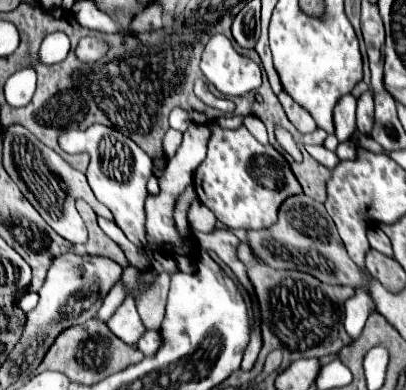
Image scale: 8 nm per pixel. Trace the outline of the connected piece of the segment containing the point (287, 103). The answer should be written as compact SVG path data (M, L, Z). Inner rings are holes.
M285 91L279 93L279 101L281 101L281 105L283 105L283 109L285 109L287 117L289 117L289 121L291 121L301 133L311 133L311 131L317 129L317 125L315 125L313 117L309 115L309 111L305 111L299 103L295 103Z

